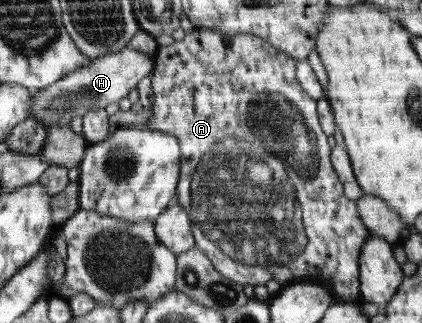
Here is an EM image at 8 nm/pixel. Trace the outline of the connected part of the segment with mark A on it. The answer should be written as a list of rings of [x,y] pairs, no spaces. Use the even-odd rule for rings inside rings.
[[[195,25],[193,31],[185,34],[182,40],[176,40],[168,46],[160,45],[154,58],[155,66],[151,74],[154,104],[151,110],[152,116],[150,116],[146,128],[167,133],[179,140],[183,156],[182,164],[180,164],[179,188],[174,201],[180,204],[191,217],[191,232],[194,234],[195,248],[206,254],[213,267],[224,278],[241,285],[265,285],[269,280],[276,280],[282,284],[300,284],[302,280],[314,280],[332,288],[336,298],[340,298],[344,302],[361,301],[360,253],[369,242],[371,232],[357,212],[356,201],[350,200],[344,195],[342,183],[332,168],[330,146],[326,140],[327,134],[320,130],[320,124],[318,124],[318,102],[313,100],[300,86],[296,77],[296,59],[286,52],[282,54],[282,50],[262,37],[252,34],[226,36],[222,32],[214,32],[204,26]],[[256,200],[258,200],[258,212],[250,212],[252,206],[238,206],[238,204],[256,204]]]

